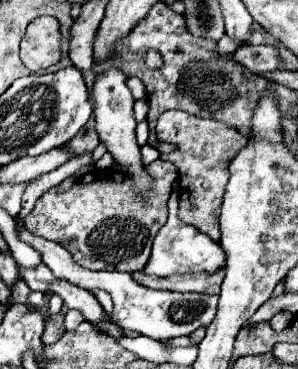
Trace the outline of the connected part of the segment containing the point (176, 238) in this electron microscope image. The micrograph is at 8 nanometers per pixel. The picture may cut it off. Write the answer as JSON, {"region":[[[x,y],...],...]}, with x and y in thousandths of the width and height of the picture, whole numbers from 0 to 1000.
{"region":[[[577,518],[570,539],[564,539],[564,577],[570,577],[564,599],[530,626],[517,664],[510,664],[503,702],[477,740],[523,745],[523,751],[564,751],[584,740],[678,740],[678,734],[711,740],[752,718],[758,691],[732,659],[718,659],[698,637],[658,626],[651,615],[631,615],[611,599],[597,599],[597,518]]]}

